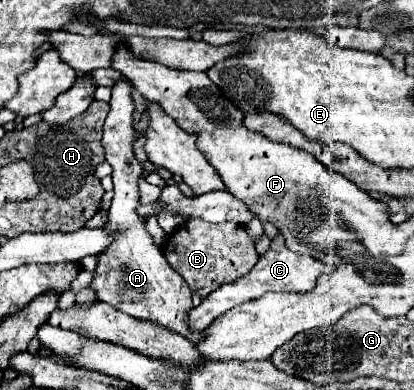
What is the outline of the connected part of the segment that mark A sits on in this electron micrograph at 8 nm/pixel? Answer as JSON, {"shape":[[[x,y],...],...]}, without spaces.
{"shape":[[[128,78],[116,80],[112,86],[112,100],[110,100],[110,112],[104,124],[104,136],[102,136],[102,146],[106,150],[106,160],[114,168],[112,180],[114,180],[114,198],[112,206],[108,210],[108,222],[104,230],[112,234],[112,244],[96,254],[96,268],[94,268],[94,278],[90,284],[90,290],[96,294],[100,302],[108,302],[116,310],[136,316],[136,318],[146,318],[146,320],[156,320],[174,332],[186,336],[188,340],[196,342],[202,338],[200,332],[190,332],[186,326],[186,312],[192,308],[192,298],[190,298],[190,286],[178,274],[168,260],[164,258],[162,250],[154,242],[154,238],[146,230],[146,220],[138,214],[140,206],[140,188],[138,180],[144,174],[142,164],[134,156],[134,142],[140,136],[134,128],[134,98],[132,98],[132,82]]]}

